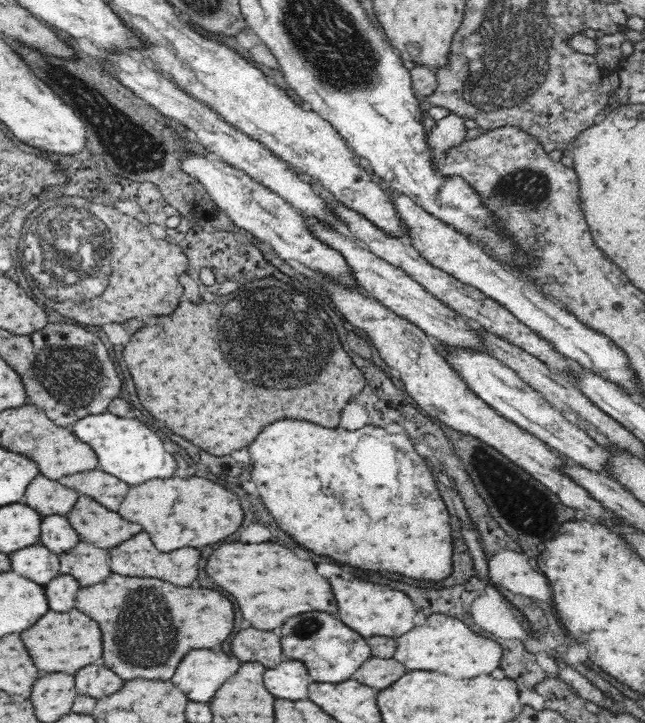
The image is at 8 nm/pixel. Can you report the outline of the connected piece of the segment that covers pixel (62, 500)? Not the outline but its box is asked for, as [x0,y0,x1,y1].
[26,474,78,516]

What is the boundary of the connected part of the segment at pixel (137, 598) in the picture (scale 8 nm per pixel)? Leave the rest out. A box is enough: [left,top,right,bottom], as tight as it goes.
[75,572,234,680]

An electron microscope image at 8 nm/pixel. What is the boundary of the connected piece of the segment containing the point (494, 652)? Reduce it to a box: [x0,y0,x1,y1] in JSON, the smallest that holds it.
[394,614,502,678]

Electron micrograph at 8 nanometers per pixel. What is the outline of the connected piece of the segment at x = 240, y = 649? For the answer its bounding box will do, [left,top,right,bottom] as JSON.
[232,628,284,668]

